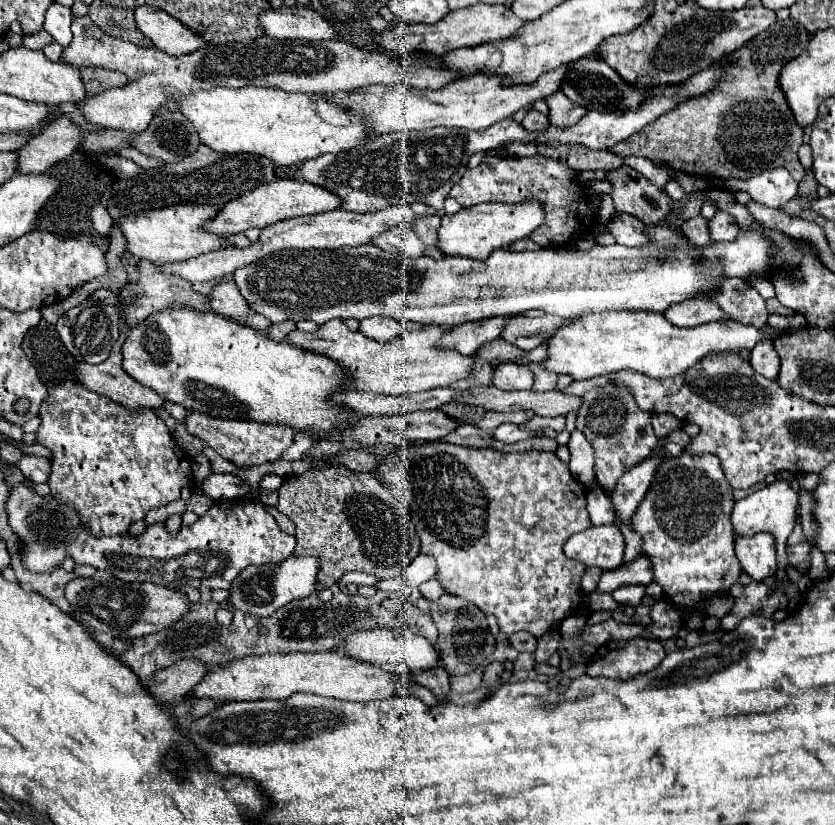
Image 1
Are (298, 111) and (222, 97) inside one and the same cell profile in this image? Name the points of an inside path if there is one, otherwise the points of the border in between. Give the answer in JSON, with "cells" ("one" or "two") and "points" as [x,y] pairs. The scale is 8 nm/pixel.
{"cells":"one","points":[[295,110],[245,113]]}

